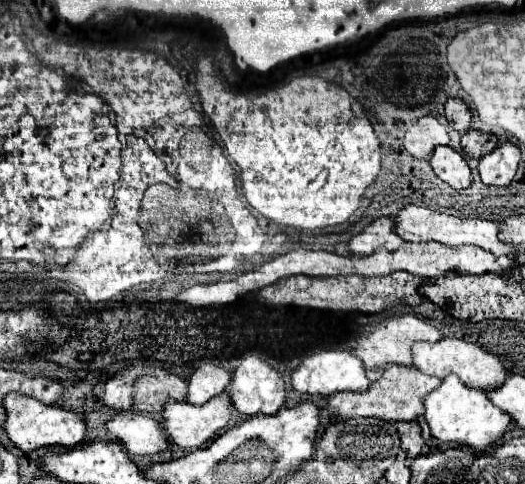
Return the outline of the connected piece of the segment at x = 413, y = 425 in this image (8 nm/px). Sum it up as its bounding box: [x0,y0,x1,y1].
[396,422,424,464]

